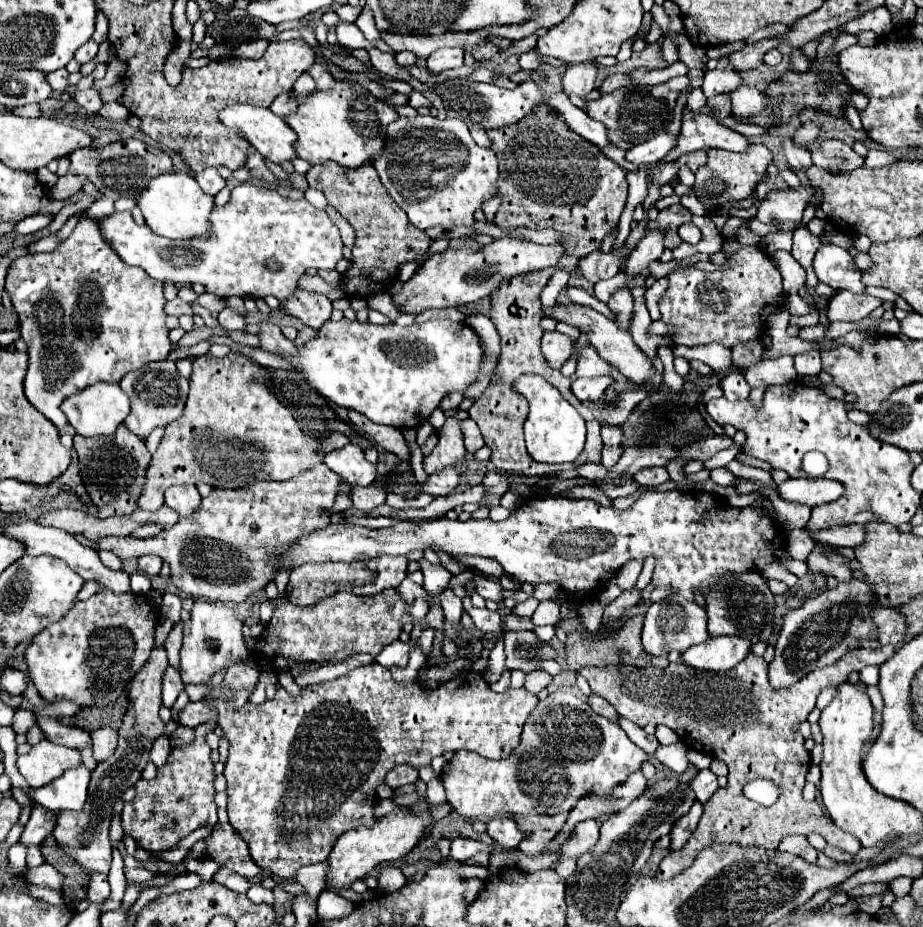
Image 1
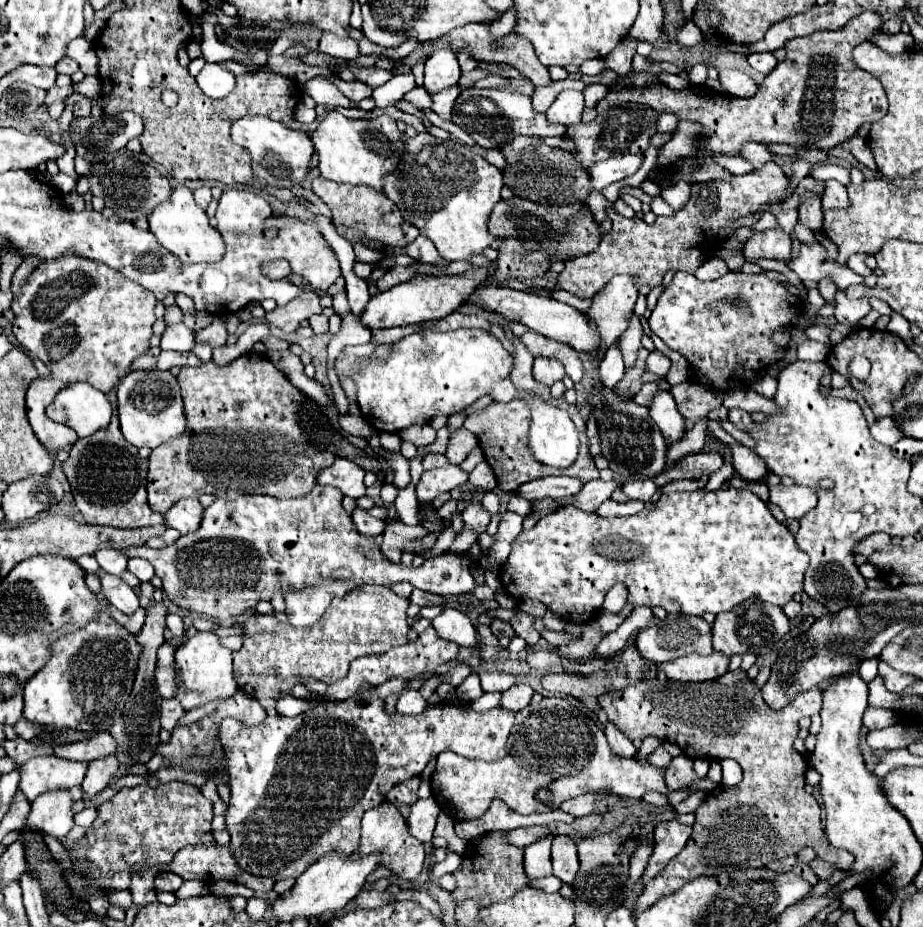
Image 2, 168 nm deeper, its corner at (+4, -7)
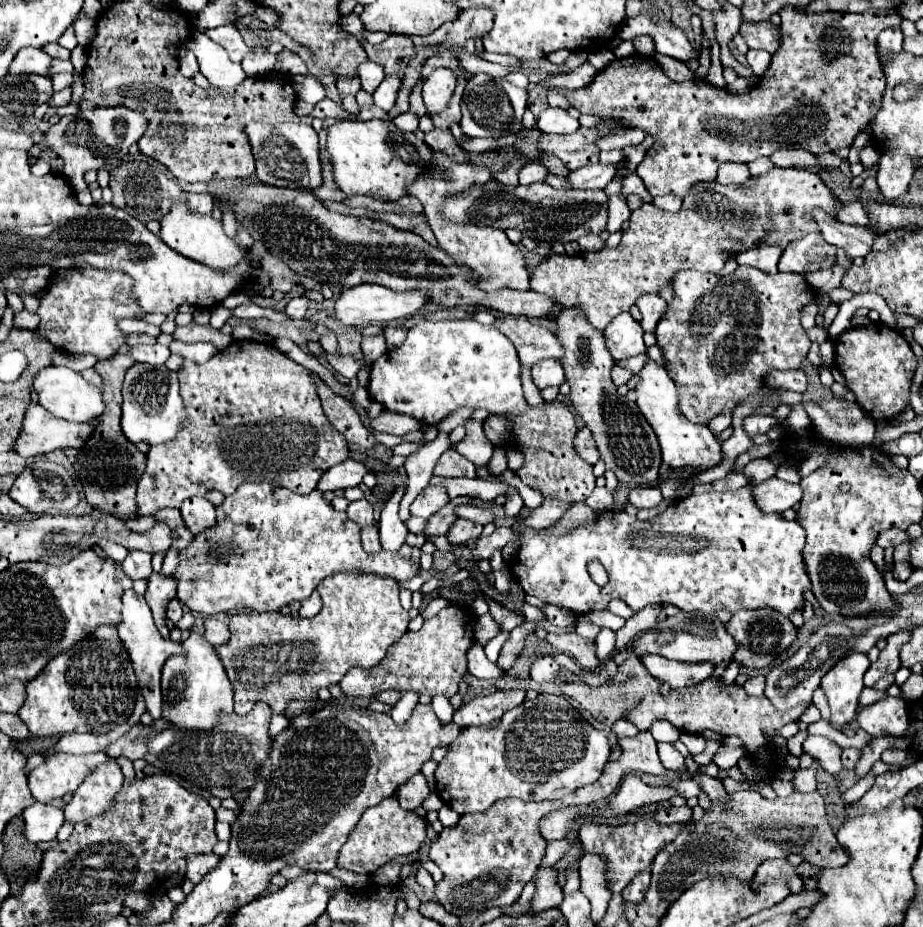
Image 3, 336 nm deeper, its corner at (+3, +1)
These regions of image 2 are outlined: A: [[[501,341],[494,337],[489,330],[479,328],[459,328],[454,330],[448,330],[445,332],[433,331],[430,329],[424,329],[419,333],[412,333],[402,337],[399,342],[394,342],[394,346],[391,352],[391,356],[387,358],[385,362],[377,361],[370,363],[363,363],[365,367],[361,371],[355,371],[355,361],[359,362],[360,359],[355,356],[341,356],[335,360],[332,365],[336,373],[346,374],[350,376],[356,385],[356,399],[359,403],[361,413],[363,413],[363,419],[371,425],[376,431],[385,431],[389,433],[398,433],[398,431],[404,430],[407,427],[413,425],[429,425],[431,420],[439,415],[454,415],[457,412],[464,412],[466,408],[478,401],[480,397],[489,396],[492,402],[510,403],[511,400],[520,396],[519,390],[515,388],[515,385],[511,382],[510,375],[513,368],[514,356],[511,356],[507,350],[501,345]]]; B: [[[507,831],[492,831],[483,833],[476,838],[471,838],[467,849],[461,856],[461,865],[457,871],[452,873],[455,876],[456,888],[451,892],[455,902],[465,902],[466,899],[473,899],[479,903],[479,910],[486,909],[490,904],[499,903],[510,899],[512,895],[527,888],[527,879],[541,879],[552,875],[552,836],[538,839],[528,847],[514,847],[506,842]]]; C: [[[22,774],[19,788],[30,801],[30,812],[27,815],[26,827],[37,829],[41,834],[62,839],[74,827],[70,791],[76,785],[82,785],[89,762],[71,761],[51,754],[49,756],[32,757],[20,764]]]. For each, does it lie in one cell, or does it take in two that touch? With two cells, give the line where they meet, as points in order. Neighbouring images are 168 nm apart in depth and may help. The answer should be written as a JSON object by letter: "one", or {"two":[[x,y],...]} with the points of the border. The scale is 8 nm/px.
{"A":"one","B":{"two":[[524,848],[523,870],[528,878]]},"C":{"two":[[68,790],[58,789],[43,792],[30,802]]}}

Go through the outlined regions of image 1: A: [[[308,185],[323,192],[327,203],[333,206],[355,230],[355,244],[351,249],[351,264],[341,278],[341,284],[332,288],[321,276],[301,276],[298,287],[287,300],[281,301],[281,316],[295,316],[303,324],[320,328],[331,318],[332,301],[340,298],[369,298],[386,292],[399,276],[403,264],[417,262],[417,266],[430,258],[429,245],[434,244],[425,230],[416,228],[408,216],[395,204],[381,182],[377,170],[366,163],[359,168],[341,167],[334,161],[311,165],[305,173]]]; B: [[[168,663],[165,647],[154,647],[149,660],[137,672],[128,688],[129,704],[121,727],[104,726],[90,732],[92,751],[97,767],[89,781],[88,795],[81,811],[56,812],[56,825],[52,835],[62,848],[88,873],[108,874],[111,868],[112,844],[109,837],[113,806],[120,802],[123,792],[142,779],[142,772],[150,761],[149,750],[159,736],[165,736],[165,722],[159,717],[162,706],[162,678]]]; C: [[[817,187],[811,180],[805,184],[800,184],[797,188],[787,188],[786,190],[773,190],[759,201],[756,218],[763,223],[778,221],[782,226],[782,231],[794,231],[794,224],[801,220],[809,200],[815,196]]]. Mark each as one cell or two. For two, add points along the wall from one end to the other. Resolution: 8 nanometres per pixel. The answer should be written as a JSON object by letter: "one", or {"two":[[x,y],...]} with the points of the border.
{"A":{"two":[[297,287],[321,293],[331,301]]},"B":{"two":[[118,729],[116,748],[107,759],[102,759],[98,763]]},"C":"one"}

